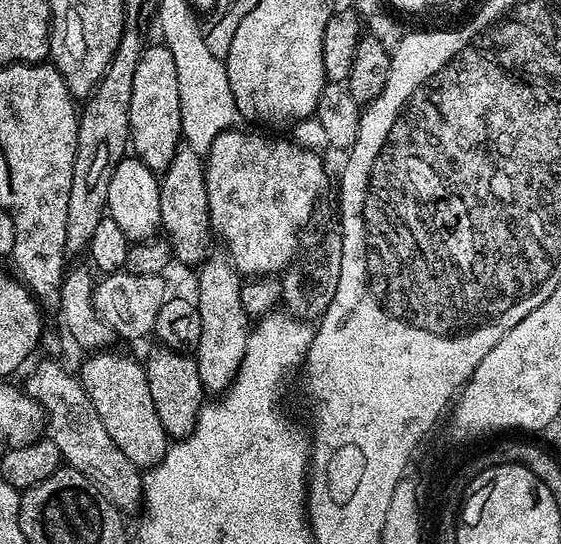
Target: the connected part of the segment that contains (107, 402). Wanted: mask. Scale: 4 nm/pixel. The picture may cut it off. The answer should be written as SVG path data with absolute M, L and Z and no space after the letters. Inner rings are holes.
M103 350L87 355L85 357L87 360L82 364L80 379L84 390L92 398L92 402L96 406L96 414L100 414L100 418L104 422L104 430L108 430L112 442L116 442L116 446L120 446L120 450L124 450L124 455L138 469L149 470L166 457L168 437L160 418L156 414L156 406L152 402L152 390L148 390L148 378L143 361L141 359L133 360L132 357L125 356L124 353L118 351Z

